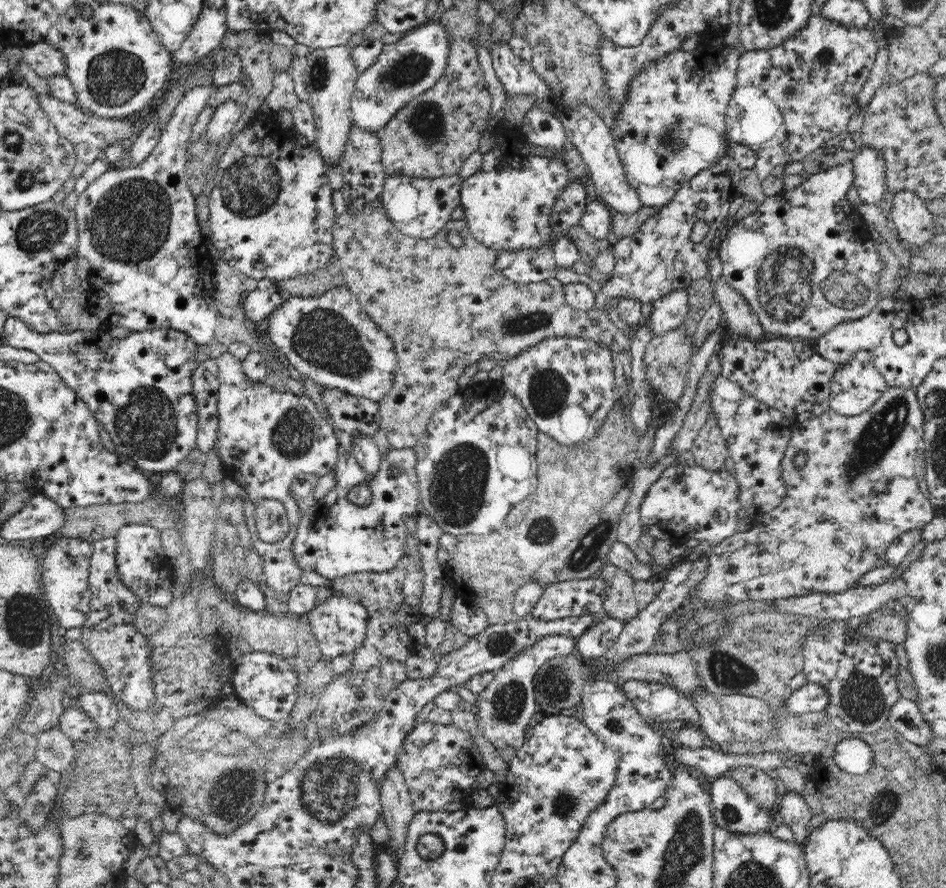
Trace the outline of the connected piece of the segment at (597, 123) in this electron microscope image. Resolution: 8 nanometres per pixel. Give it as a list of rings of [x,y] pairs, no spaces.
[[[588,106],[581,107],[581,117],[577,119],[566,119],[564,120],[560,115],[560,120],[563,120],[563,128],[565,129],[565,136],[567,137],[568,143],[571,143],[583,159],[583,162],[587,167],[587,180],[594,183],[594,190],[599,199],[604,200],[605,204],[609,208],[614,208],[617,212],[632,214],[636,212],[642,205],[643,202],[640,200],[638,193],[633,187],[630,187],[630,182],[627,181],[625,176],[625,170],[622,167],[621,160],[617,154],[615,148],[615,141],[612,137],[611,130],[606,127],[606,124],[602,122],[602,119],[598,118],[598,113],[594,113],[592,108]]]

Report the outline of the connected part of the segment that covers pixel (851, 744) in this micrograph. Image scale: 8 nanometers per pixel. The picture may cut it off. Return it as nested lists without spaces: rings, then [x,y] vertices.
[[[849,737],[836,745],[834,760],[843,771],[863,775],[872,766],[873,752],[864,741]]]

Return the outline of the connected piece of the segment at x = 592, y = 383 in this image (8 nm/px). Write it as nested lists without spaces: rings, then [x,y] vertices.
[[[571,336],[548,337],[506,362],[500,380],[506,390],[520,401],[540,433],[564,446],[574,447],[593,438],[618,404],[621,392],[616,386],[614,370],[614,357],[606,345]]]

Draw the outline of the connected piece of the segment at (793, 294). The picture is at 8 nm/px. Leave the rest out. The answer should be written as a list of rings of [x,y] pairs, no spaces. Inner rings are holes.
[[[848,160],[840,166],[812,175],[794,190],[783,190],[776,195],[764,197],[752,214],[741,221],[728,223],[713,248],[713,255],[722,262],[722,276],[746,298],[761,326],[771,337],[815,340],[827,330],[838,326],[836,306],[826,306],[828,314],[816,314],[816,322],[812,324],[812,286],[822,282],[830,270],[842,270],[846,268],[846,262],[852,262],[844,258],[846,246],[858,244],[858,262],[864,262],[864,268],[876,268],[876,254],[882,252],[872,252],[872,244],[876,243],[868,233],[868,213],[861,211],[853,198],[853,170],[853,161]]]

